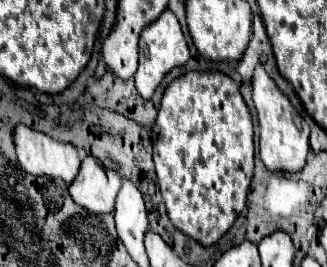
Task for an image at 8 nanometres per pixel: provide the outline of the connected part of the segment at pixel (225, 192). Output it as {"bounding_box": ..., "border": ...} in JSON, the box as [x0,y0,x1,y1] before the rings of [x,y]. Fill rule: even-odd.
{"bounding_box":[152,72,254,244],"border":[[[188,72],[172,80],[152,126],[152,142],[168,218],[198,244],[216,244],[244,210],[254,174],[254,124],[234,80],[222,72]]]}

